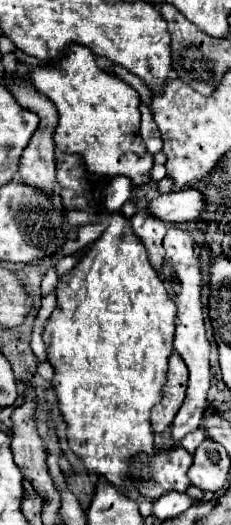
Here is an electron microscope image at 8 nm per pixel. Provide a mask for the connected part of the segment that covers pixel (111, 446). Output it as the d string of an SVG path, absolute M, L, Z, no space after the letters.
M99 210L97 212L99 222L107 222L105 232L89 244L89 250L81 254L81 258L77 260L77 264L73 266L71 272L67 272L65 276L61 276L59 284L57 284L57 308L53 310L53 314L47 318L45 322L45 330L43 330L43 340L47 344L47 352L49 352L49 362L55 366L55 378L53 378L53 386L59 398L59 408L63 412L63 418L67 422L67 438L69 438L69 446L71 450L83 460L87 472L95 472L105 476L111 484L115 484L117 488L123 486L123 480L127 478L127 460L137 454L137 452L145 452L145 454L153 454L155 452L155 444L153 444L153 430L149 424L149 412L155 404L161 402L161 388L165 384L165 372L167 372L167 358L173 352L173 332L175 332L175 318L177 318L177 308L171 302L171 298L167 296L167 290L163 286L163 280L159 278L157 270L151 266L149 256L147 256L147 248L145 244L133 234L133 226L131 220L127 216L123 216L123 212L107 212L107 210Z

